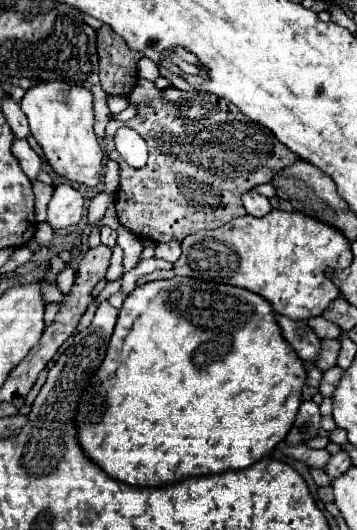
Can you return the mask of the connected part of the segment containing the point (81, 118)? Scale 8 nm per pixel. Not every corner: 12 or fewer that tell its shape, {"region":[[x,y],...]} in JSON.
{"region":[[31,87],[21,109],[51,169],[97,187],[89,91]]}

